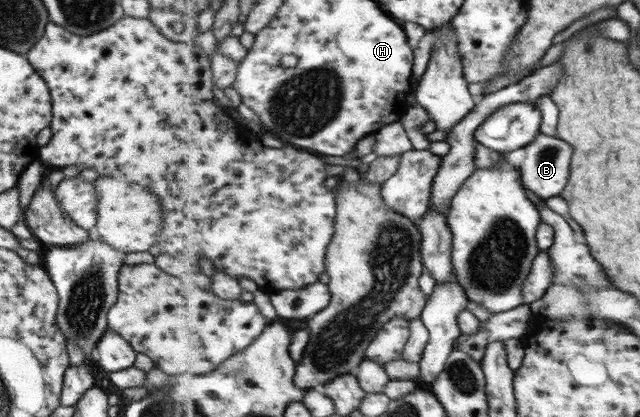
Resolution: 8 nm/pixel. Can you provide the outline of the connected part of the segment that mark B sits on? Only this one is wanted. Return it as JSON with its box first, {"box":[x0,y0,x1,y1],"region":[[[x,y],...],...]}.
{"box":[520,134,574,200],"region":[[[541,134],[535,142],[524,147],[525,159],[520,166],[523,185],[546,200],[561,196],[570,176],[574,148],[554,136]]]}

